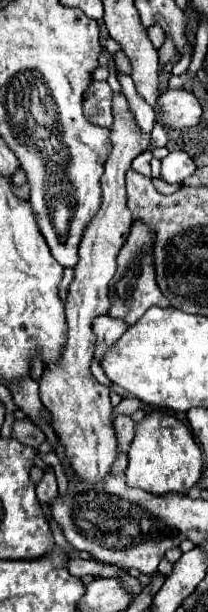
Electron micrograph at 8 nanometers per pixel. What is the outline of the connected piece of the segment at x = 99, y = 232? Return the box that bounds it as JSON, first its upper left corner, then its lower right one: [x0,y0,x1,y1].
[38,93,152,481]

